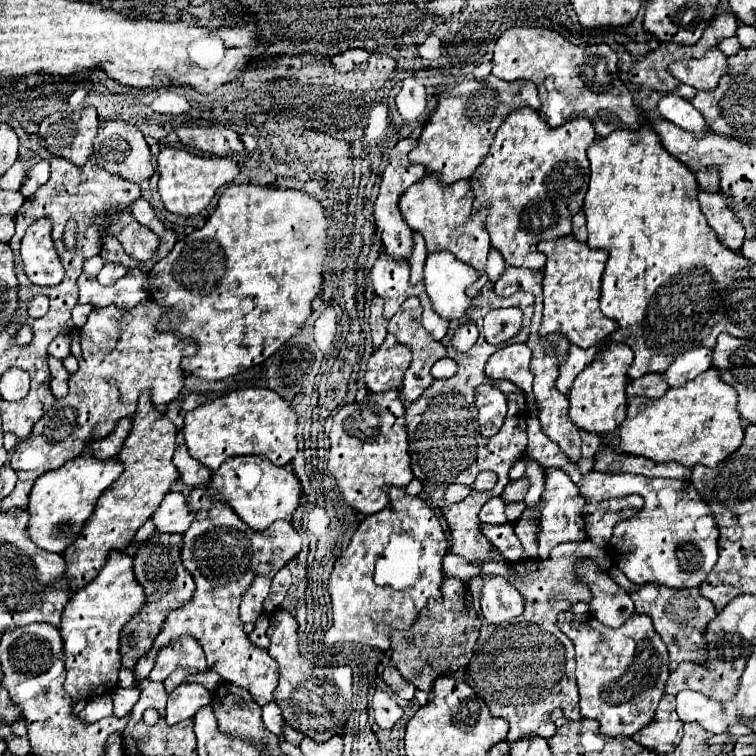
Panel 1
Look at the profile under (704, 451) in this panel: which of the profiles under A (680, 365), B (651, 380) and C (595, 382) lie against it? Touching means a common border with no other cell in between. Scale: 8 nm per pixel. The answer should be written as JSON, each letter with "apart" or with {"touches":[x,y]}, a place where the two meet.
{"A":{"touches":[686,383]},"B":{"touches":[648,397]},"C":{"touches":[625,415]}}

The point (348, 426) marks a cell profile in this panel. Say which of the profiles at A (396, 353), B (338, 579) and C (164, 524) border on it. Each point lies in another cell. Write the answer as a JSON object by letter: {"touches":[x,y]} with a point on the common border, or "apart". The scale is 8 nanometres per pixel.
{"A":{"touches":[383,392]},"B":{"touches":[378,511]},"C":"apart"}

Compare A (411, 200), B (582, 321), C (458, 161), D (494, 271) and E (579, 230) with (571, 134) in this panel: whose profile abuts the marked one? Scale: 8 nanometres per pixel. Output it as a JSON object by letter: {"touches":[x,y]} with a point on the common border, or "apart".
{"A":{"touches":[478,211]},"B":{"touches":[553,238]},"C":{"touches":[496,133]},"D":{"touches":[500,254]},"E":{"touches":[571,221]}}

